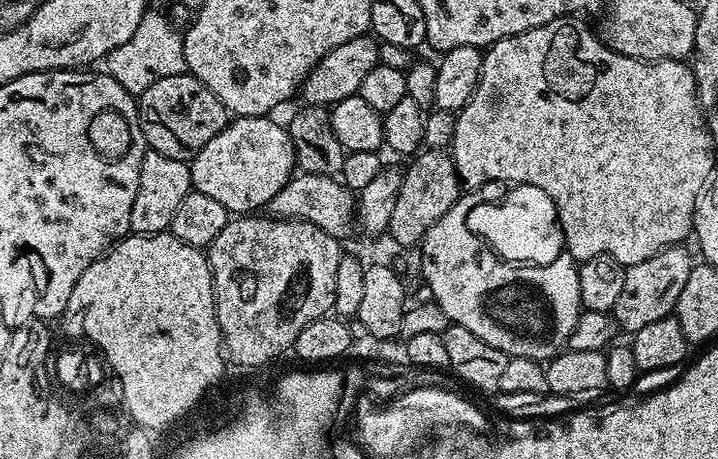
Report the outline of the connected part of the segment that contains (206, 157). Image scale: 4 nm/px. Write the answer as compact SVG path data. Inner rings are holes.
M241 116L233 119L190 161L192 170L192 187L195 191L207 194L222 202L230 214L252 214L263 209L286 186L294 175L296 168L296 151L283 123L275 124L268 116Z

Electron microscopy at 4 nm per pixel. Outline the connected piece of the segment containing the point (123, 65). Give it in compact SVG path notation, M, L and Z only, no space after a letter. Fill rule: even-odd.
M155 10L144 13L142 22L138 22L138 30L129 41L122 42L118 50L114 50L106 58L106 71L132 96L139 98L142 93L158 78L183 76L188 72L186 50L184 49L184 32L173 24L167 15Z

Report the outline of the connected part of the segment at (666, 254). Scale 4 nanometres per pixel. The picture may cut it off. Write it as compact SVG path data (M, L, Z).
M684 246L663 248L654 254L654 258L625 267L622 294L618 294L618 302L611 310L615 323L619 327L621 324L625 333L637 332L642 330L642 326L650 326L650 322L658 322L658 318L675 313L678 294L682 294L682 286L686 286L686 278L690 278L690 270L694 266L694 259L686 249Z

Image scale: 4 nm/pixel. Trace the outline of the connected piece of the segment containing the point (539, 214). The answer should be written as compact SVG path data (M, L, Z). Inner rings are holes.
M513 185L502 200L484 201L472 207L467 228L480 237L500 259L509 263L550 265L564 251L564 231L557 218L553 199L538 186Z

